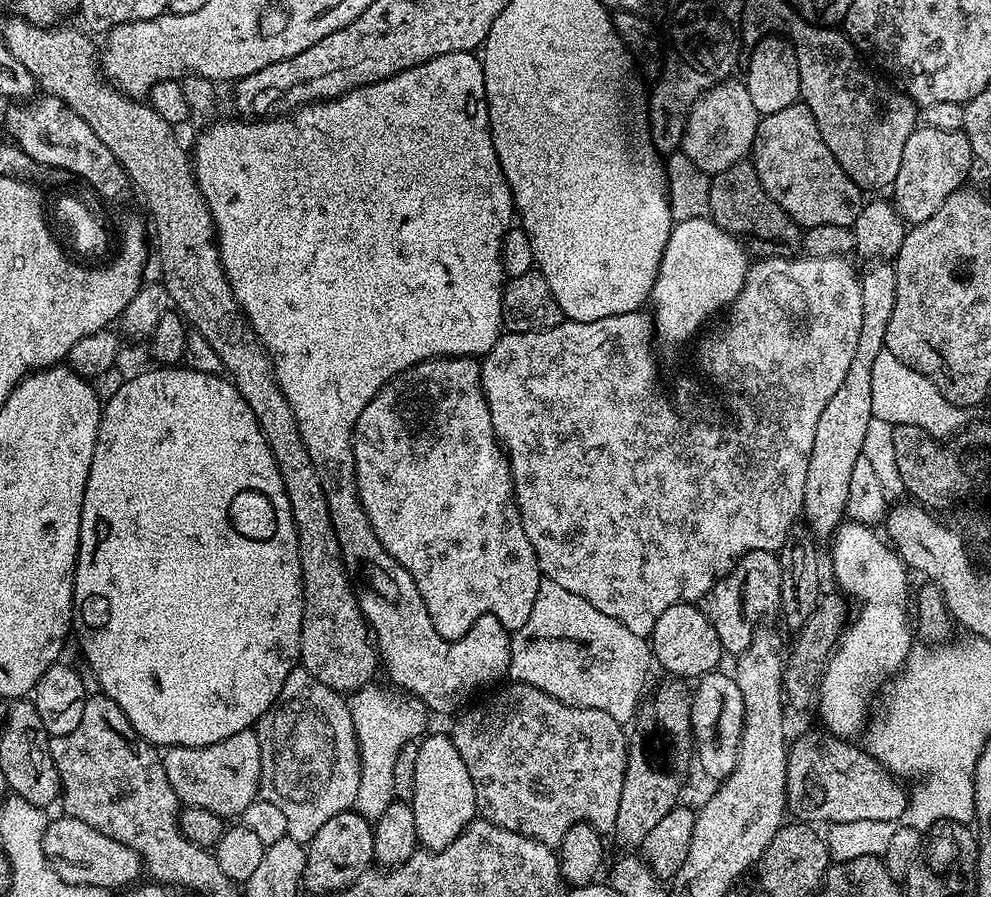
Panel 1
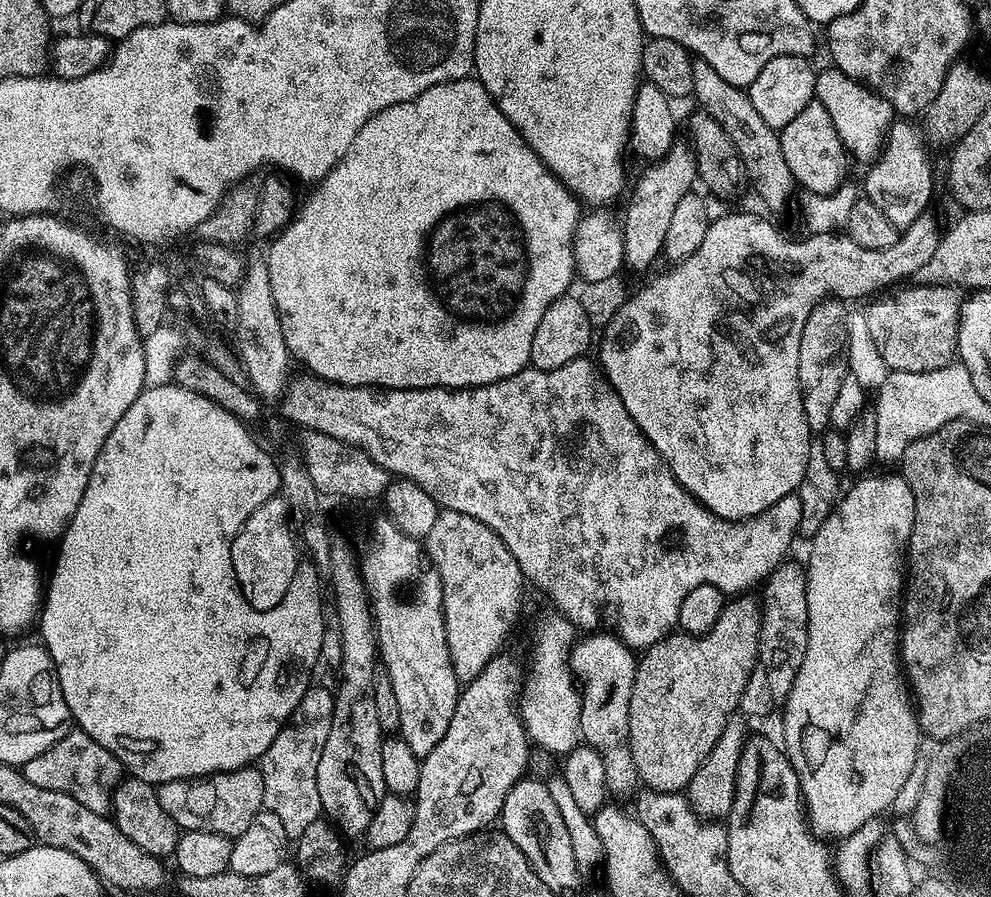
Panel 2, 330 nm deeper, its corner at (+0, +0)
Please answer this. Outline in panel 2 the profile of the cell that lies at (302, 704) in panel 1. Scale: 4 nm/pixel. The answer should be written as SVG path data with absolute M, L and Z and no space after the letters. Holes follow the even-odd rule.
M310 686L306 690L306 694L302 694L298 706L290 714L288 723L280 731L278 738L274 738L274 742L266 750L266 754L261 756L258 761L264 783L264 808L273 812L281 820L282 827L285 828L289 838L300 836L302 830L306 830L306 826L310 826L310 822L321 819L322 809L316 781L318 758L322 758L322 746L326 746L326 738L330 738L335 701L335 695L331 691L319 686Z

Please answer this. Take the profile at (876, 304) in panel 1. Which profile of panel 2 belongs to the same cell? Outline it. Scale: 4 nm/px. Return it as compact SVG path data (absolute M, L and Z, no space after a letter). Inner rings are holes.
M900 118L893 123L892 127L888 130L888 136L884 139L884 147L880 149L880 155L876 157L875 160L871 161L868 173L864 176L864 188L862 184L862 192L867 200L874 202L874 206L878 206L878 210L882 210L882 214L886 214L886 218L890 218L890 222L894 222L894 226L901 230L906 229L916 218L920 215L927 213L929 211L928 203L932 200L932 164L928 161L928 152L924 149L924 140L926 141L926 136L923 131L920 132L918 129L912 125L913 121L908 118Z

